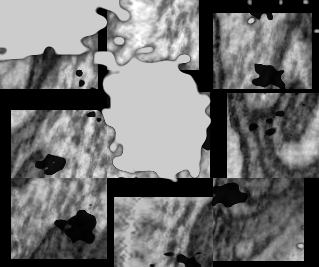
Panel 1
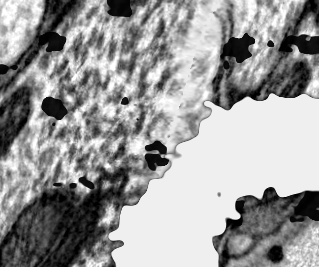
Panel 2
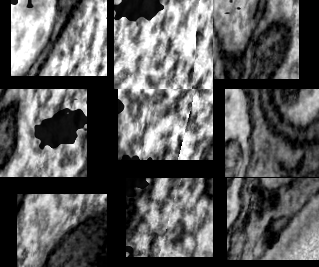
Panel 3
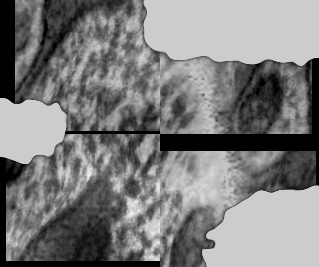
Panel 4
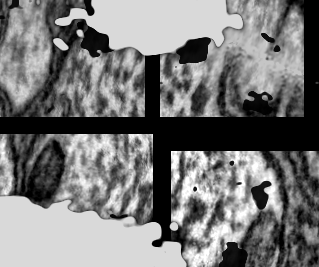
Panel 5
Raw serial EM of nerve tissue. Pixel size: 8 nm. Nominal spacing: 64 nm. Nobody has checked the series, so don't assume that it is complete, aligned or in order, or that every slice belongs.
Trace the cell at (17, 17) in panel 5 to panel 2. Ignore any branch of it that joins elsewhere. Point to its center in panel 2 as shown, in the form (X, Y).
(7, 30)

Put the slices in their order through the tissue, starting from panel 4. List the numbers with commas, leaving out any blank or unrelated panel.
4, 3, 2, 1, 5

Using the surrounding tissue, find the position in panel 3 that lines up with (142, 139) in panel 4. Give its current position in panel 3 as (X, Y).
(165, 107)

